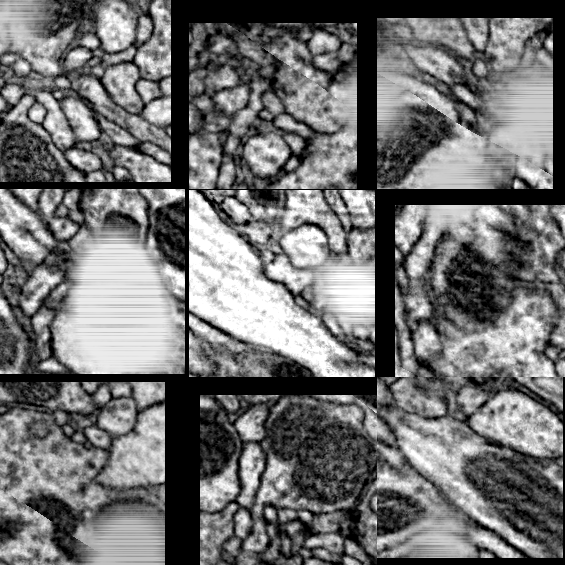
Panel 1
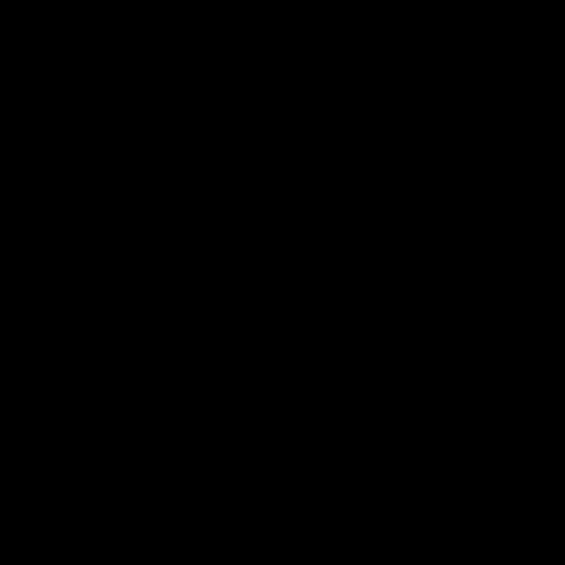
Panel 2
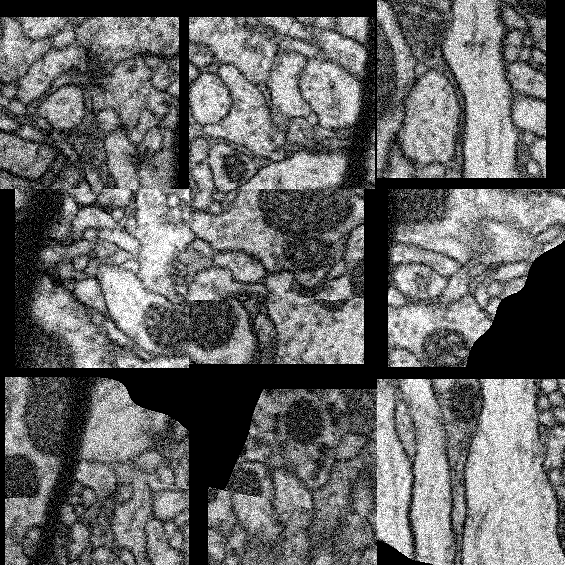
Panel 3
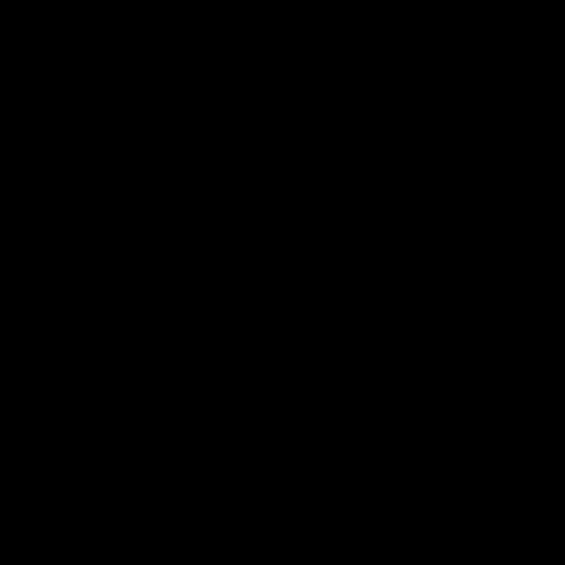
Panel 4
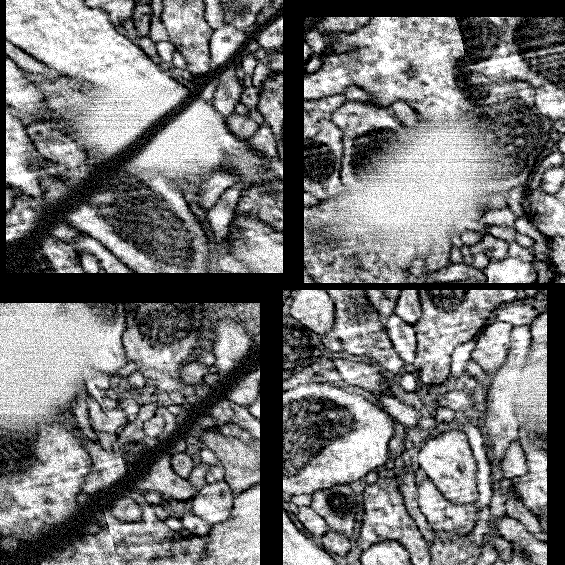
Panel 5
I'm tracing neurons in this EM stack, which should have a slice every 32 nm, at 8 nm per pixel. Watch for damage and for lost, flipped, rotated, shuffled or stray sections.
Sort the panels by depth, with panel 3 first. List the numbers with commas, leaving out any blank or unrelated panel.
3, 5, 1

